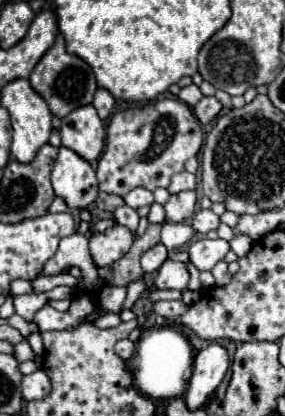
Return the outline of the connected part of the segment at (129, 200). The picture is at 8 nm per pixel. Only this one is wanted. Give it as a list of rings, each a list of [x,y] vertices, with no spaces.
[[[135,188],[129,194],[123,196],[125,204],[131,208],[139,208],[139,206],[151,206],[153,204],[153,192],[145,190],[145,188]]]

